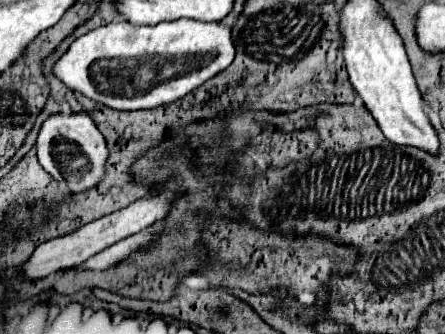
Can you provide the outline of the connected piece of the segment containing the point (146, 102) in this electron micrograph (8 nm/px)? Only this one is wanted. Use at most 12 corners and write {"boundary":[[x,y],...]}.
{"boundary":[[128,21],[54,75],[106,107],[182,99],[234,59],[230,27]]}

